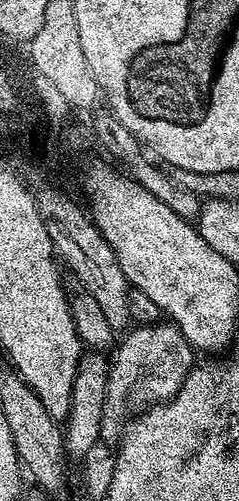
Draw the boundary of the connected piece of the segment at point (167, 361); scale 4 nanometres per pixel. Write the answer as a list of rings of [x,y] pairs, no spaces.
[[[178,328],[135,329],[126,335],[128,338],[120,344],[119,351],[115,354],[115,362],[113,358],[110,363],[111,374],[107,378],[107,406],[103,410],[101,435],[104,443],[113,441],[115,437],[116,441],[124,433],[125,423],[136,412],[171,401],[184,389],[183,381],[192,377],[197,362],[196,351]]]

